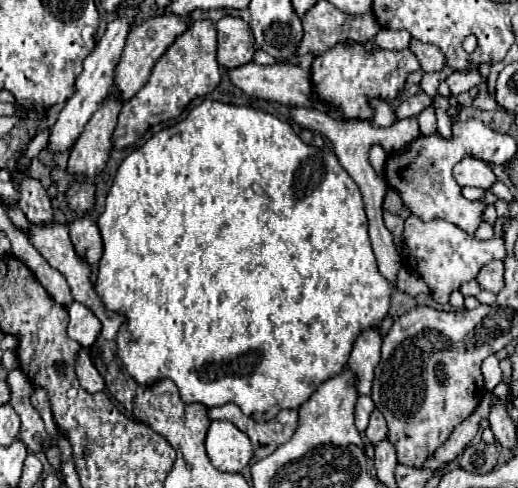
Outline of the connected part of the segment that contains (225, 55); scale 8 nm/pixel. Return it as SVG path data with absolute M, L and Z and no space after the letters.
M223 17L217 23L217 63L223 69L235 69L253 61L253 41L251 29L243 19Z

